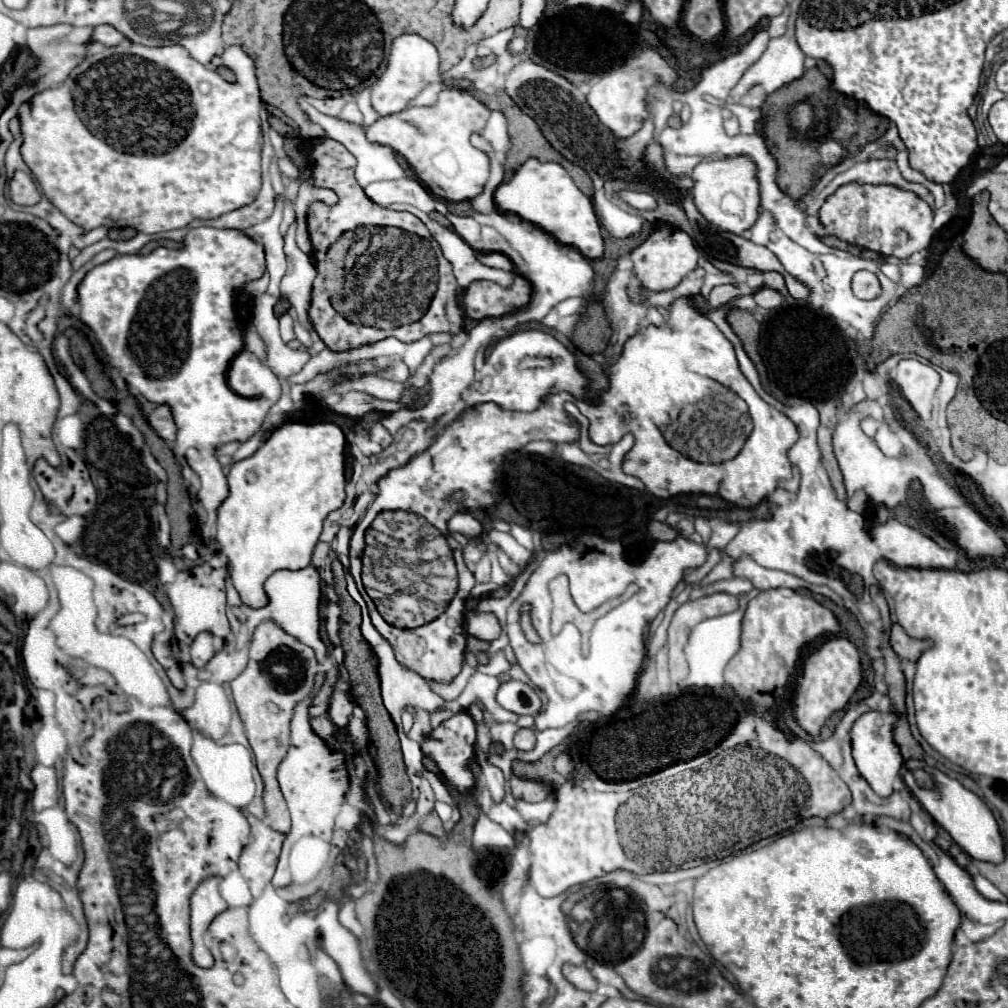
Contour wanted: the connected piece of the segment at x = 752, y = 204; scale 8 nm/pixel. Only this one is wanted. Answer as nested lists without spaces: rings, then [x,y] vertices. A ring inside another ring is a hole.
[[[749,157],[709,159],[693,169],[693,203],[699,213],[719,229],[741,235],[759,217],[759,183],[755,179],[755,165]]]

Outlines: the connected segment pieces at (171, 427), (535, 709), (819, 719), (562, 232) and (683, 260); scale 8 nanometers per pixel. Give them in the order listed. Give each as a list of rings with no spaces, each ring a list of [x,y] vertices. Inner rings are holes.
[[[159,405],[147,419],[149,419],[151,427],[157,431],[157,435],[161,439],[165,439],[167,443],[173,443],[175,441],[177,427],[175,427],[175,421],[173,421],[171,409],[167,405]]]
[[[509,679],[509,681],[501,683],[495,699],[503,709],[513,711],[517,715],[533,715],[535,717],[541,711],[541,697],[537,695],[535,689],[531,689],[523,681]]]
[[[833,637],[827,643],[823,643],[803,661],[803,673],[795,687],[793,715],[799,721],[799,727],[805,731],[813,731],[813,737],[817,737],[827,717],[831,717],[835,711],[847,705],[849,697],[855,693],[859,683],[861,683],[861,663],[857,647],[849,643],[845,637]]]
[[[537,159],[525,161],[509,183],[499,185],[495,191],[495,203],[497,211],[513,213],[531,225],[545,229],[545,233],[553,233],[561,245],[573,245],[573,249],[581,249],[581,253],[585,253],[589,259],[603,257],[601,227],[591,199],[579,191],[571,175],[559,163],[539,163]]]
[[[655,229],[643,245],[631,251],[629,257],[635,265],[635,275],[645,291],[667,291],[677,287],[681,279],[697,267],[699,251],[695,249],[691,237],[681,229],[673,229],[673,233],[665,239],[661,239],[661,229]]]

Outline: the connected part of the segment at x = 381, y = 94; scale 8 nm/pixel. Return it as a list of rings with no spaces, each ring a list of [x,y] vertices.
[[[401,35],[393,41],[387,71],[371,87],[371,105],[381,117],[399,113],[407,107],[407,101],[413,99],[425,85],[439,83],[439,77],[441,71],[439,71],[437,49],[419,35]]]

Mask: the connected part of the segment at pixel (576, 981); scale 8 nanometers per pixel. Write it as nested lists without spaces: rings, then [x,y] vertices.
[[[565,963],[563,965],[563,975],[565,979],[575,985],[577,989],[583,989],[583,991],[595,991],[597,989],[597,979],[591,975],[591,971],[583,965],[571,965],[571,963]]]

